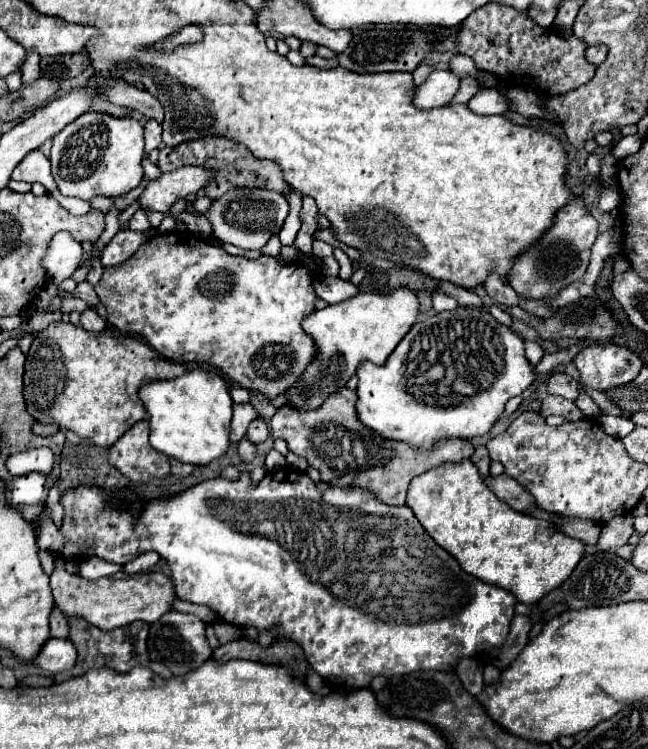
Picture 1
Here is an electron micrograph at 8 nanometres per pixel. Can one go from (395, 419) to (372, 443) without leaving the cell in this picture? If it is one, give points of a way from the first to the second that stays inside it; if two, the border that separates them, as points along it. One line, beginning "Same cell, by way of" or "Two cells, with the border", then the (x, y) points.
Two cells, with the border (356, 403), (357, 415), (361, 423), (366, 424), (369, 429), (376, 431), (385, 439), (405, 442), (416, 448), (416, 450), (421, 450)

